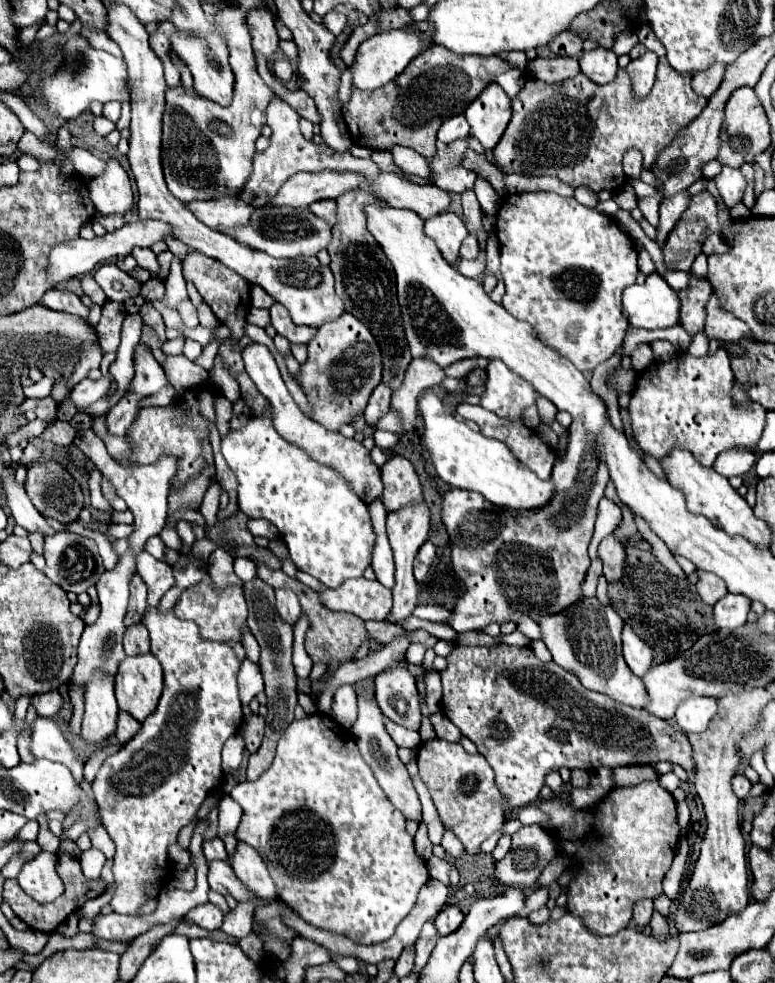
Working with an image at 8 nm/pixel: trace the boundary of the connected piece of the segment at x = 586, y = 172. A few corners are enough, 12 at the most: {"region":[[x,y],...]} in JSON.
{"region":[[659,59],[647,99],[529,77],[493,149],[503,175],[623,187],[631,147],[651,169],[705,109],[691,75]]}

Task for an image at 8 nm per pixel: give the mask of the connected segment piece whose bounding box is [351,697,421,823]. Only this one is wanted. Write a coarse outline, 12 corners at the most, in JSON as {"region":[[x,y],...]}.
{"region":[[359,697],[351,733],[387,799],[421,823],[421,803],[381,709]]}

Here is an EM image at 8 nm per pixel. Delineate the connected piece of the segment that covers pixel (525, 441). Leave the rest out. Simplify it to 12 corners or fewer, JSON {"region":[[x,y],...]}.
{"region":[[461,403],[463,419],[511,449],[539,479],[549,479],[555,451],[535,429]]}

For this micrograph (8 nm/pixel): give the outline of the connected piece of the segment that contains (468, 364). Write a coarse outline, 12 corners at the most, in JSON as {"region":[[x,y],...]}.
{"region":[[483,357],[464,359],[444,369],[448,377],[463,378],[477,367],[486,369]]}

